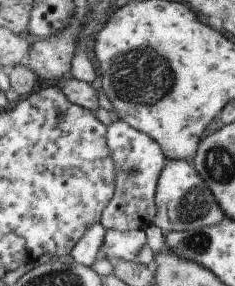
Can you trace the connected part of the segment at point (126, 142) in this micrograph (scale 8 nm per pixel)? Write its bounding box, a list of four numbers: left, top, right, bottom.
[100,119,167,231]

